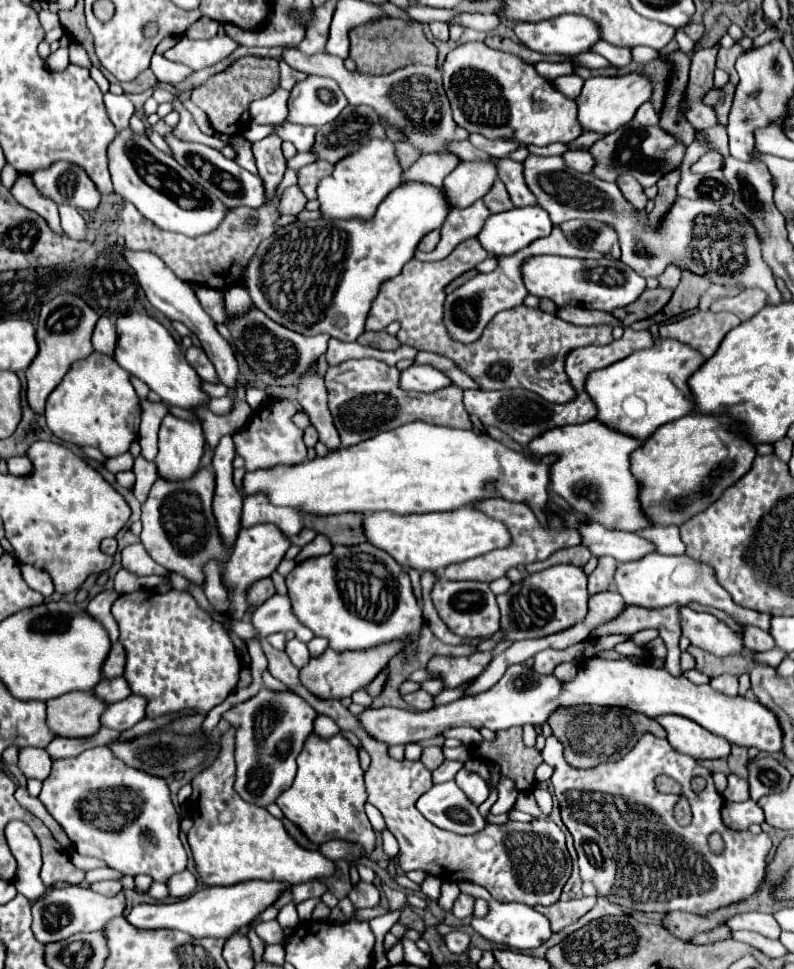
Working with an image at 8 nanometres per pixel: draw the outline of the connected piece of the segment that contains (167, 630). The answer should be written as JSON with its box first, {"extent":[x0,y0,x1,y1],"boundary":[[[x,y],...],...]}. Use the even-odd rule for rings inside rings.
{"extent":[112,590,240,734],"boundary":[[[146,590],[122,594],[112,606],[112,614],[120,624],[120,642],[128,652],[124,678],[128,680],[134,694],[140,694],[148,700],[148,706],[146,706],[148,718],[158,718],[168,712],[178,712],[182,708],[196,708],[198,710],[196,716],[174,720],[168,726],[174,732],[188,734],[198,730],[206,714],[214,706],[222,704],[232,690],[236,690],[236,684],[240,678],[240,656],[234,644],[230,642],[228,634],[224,632],[222,624],[216,622],[208,612],[204,612],[190,594],[178,592],[178,590],[170,590],[168,594],[146,592]]]}

